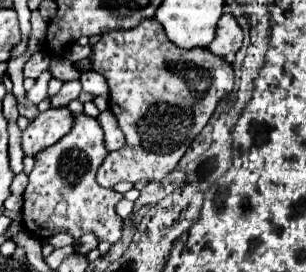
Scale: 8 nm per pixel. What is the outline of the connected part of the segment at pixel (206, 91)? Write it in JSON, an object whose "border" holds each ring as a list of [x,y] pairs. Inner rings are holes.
{"border":[[[146,18],[134,30],[112,30],[100,36],[94,44],[94,52],[90,56],[94,70],[100,72],[110,86],[110,110],[118,118],[118,126],[126,134],[124,148],[110,152],[106,162],[98,168],[98,184],[112,188],[118,182],[144,182],[144,180],[162,180],[168,176],[192,140],[202,132],[208,124],[214,108],[234,86],[234,68],[224,56],[212,54],[208,48],[190,48],[182,50],[174,46],[164,32],[164,26],[154,18]]]}

